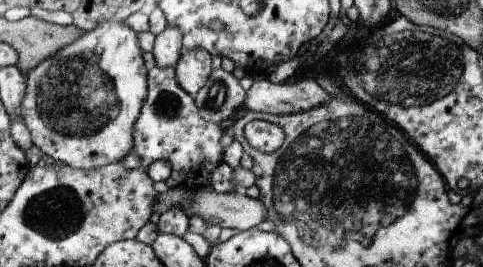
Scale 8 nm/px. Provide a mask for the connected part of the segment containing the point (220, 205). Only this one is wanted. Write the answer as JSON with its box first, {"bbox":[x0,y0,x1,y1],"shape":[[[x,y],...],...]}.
{"bbox":[154,189,268,232],"shape":[[[171,189],[164,193],[158,194],[158,201],[155,202],[154,211],[159,215],[170,211],[171,209],[182,209],[188,217],[202,217],[206,221],[206,225],[217,225],[218,227],[230,227],[232,229],[238,229],[238,231],[243,232],[244,230],[249,230],[256,228],[259,223],[266,220],[268,217],[267,207],[258,198],[250,198],[244,195],[240,195],[240,192],[231,193],[216,193],[213,189],[208,189],[207,191],[196,190],[189,191],[184,189]]]}

